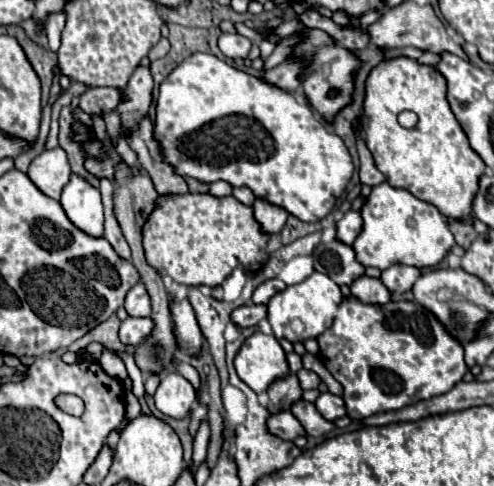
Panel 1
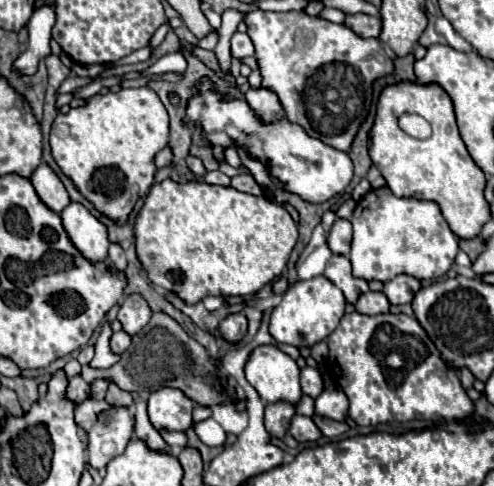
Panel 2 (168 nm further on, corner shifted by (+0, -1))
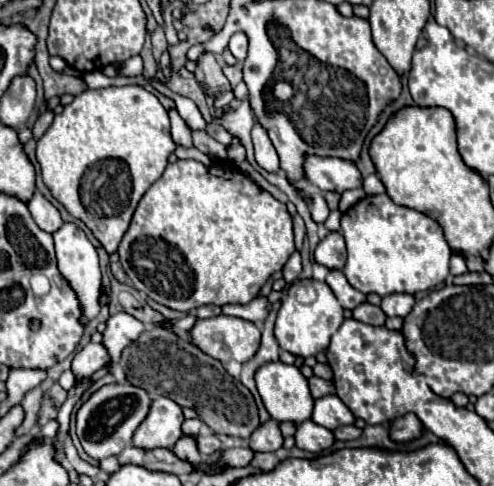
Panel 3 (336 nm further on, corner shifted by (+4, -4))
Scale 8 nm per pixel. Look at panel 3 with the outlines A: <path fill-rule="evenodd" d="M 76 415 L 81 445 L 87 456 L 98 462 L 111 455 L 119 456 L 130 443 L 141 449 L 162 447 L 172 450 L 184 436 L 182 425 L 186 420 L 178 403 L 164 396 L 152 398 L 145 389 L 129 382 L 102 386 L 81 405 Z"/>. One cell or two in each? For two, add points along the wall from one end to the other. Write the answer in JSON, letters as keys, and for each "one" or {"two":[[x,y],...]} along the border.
{"A":{"two":[[152,398],[149,402],[148,412],[132,434],[131,442]]}}

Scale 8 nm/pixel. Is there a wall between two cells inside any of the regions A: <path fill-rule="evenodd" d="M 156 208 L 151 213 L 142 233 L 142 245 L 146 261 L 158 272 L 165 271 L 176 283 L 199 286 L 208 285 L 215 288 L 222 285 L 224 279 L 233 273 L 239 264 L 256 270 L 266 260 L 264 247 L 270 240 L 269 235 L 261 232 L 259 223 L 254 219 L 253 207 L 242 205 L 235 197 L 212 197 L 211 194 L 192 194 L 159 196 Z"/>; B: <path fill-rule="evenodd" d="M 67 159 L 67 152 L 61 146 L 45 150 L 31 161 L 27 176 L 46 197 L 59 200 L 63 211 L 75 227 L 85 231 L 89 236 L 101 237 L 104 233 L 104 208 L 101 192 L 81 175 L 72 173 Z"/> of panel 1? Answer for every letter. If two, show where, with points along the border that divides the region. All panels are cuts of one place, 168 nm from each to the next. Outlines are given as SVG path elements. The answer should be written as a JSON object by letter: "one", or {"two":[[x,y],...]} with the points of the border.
{"A":"one","B":{"two":[[71,172],[67,183],[60,192],[59,200]]}}

